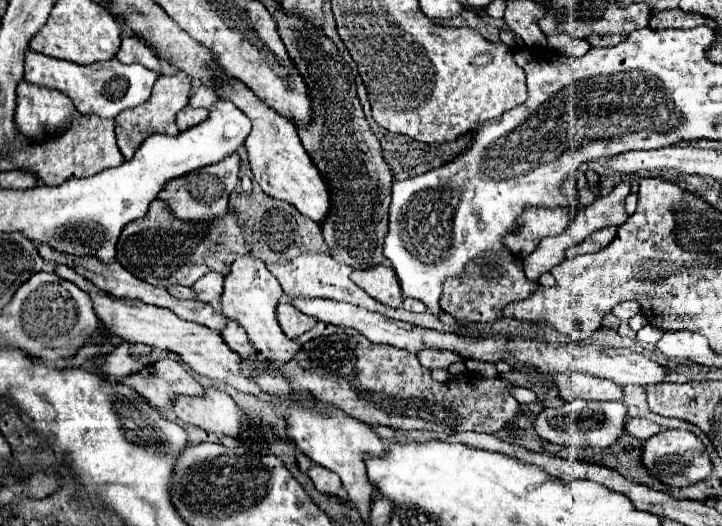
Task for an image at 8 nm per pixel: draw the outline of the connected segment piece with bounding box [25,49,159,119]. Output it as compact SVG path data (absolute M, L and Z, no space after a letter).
M27 49L25 53L25 81L49 89L59 89L65 95L71 97L75 109L79 113L97 113L105 119L115 119L119 111L137 107L145 103L151 95L153 83L159 75L139 63L125 65L119 59L109 59L101 63L91 63L91 65L77 65L71 61L57 61L53 57L45 57L43 53L35 53Z

